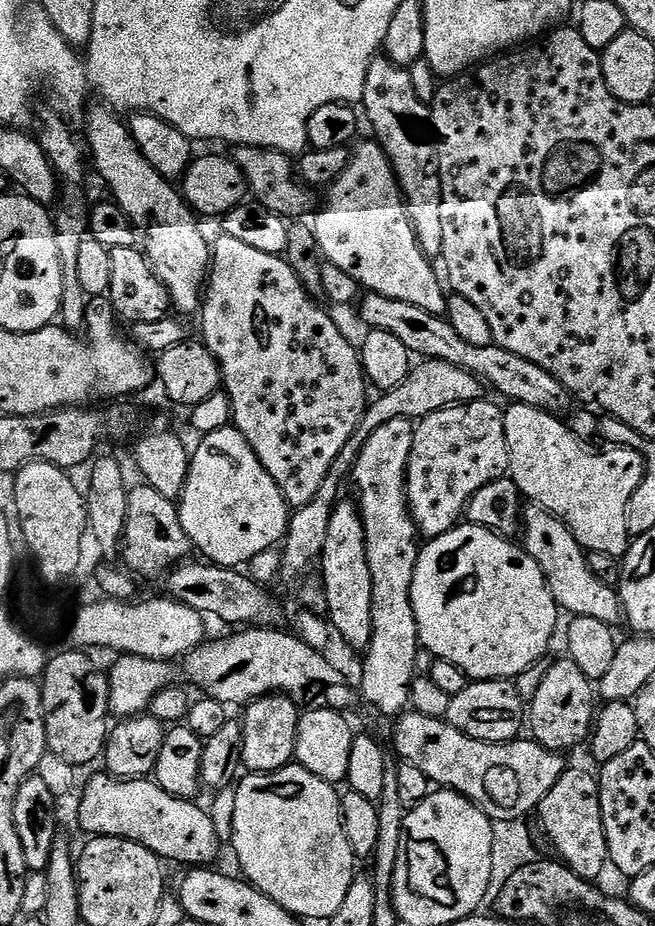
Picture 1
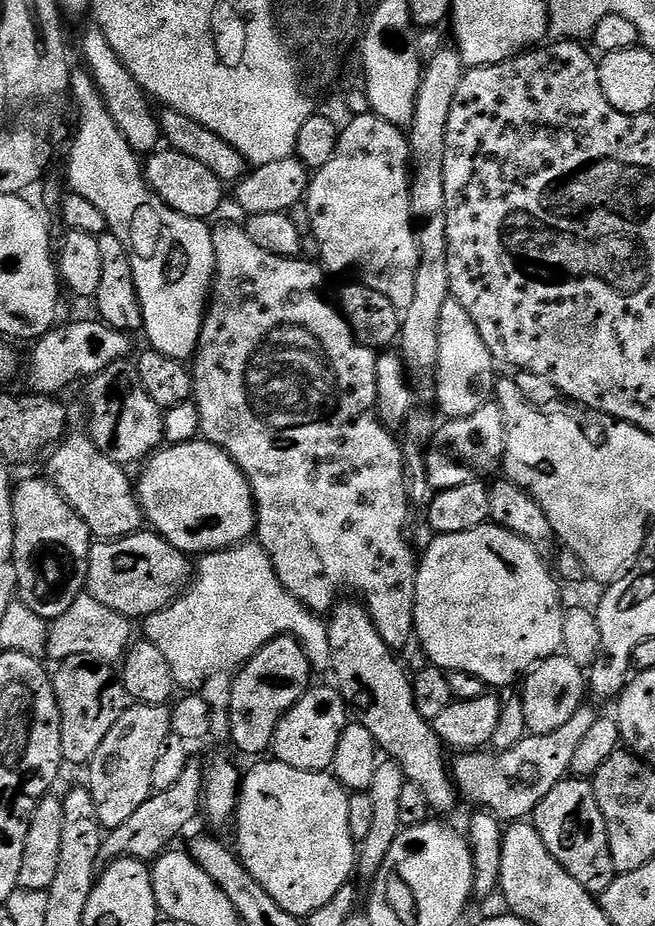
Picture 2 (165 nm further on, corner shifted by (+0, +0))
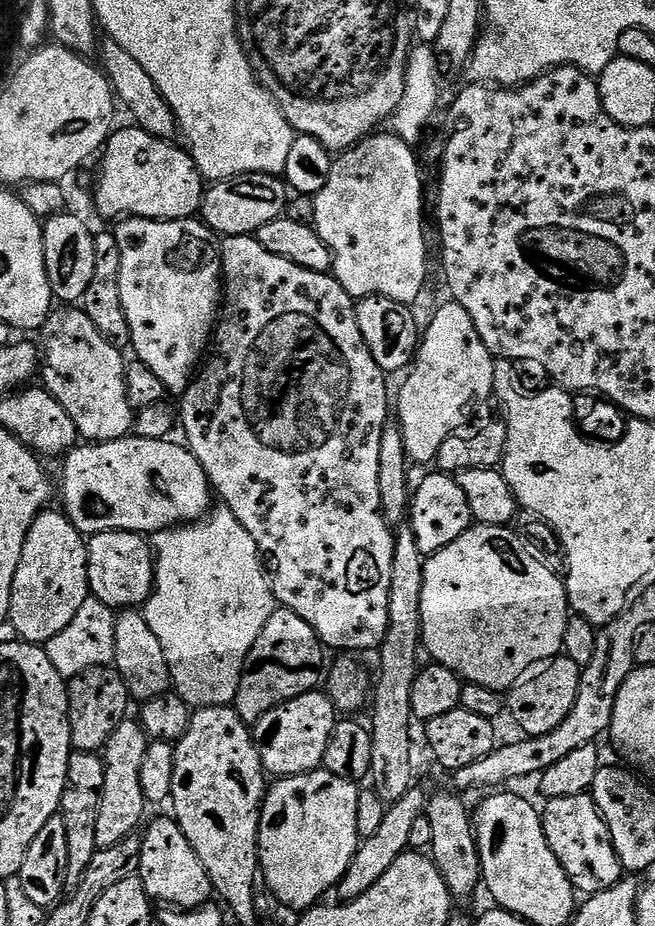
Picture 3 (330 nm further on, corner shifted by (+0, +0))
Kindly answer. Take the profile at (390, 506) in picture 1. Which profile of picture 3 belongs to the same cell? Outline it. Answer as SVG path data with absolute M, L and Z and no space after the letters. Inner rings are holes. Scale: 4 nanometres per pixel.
M255 235L227 237L227 239L219 245L219 250L220 266L222 269L222 307L218 312L218 323L214 329L214 339L211 341L210 351L207 353L206 359L202 364L203 371L193 379L192 385L190 385L179 397L178 420L182 428L184 424L185 438L183 437L183 439L186 441L187 448L194 454L194 458L198 458L202 470L206 470L208 482L212 486L213 493L215 493L219 499L220 496L224 499L221 500L223 507L228 508L234 514L234 518L238 518L238 522L242 522L242 526L246 526L246 534L250 534L250 538L254 538L254 542L260 548L261 553L267 557L266 564L270 569L272 593L276 595L277 605L294 610L294 614L298 614L298 618L303 618L304 621L310 622L310 626L314 626L314 634L318 634L318 638L325 649L332 650L332 648L340 648L336 650L343 650L348 654L361 654L360 652L366 651L367 648L372 648L372 650L379 649L380 643L384 640L384 635L388 629L390 570L394 566L394 546L396 545L393 529L386 522L384 511L382 510L382 498L378 494L378 446L382 446L382 434L385 428L389 427L390 424L390 392L388 396L388 384L386 382L386 380L388 380L387 373L382 371L378 366L378 362L374 362L374 354L370 354L370 350L362 338L362 330L358 330L358 318L356 317L356 304L354 303L354 298L338 281L336 281L335 275L326 272L306 270L302 266L298 266L286 258L278 258L274 254L270 254L266 250L266 246L259 244L259 242L256 241Z

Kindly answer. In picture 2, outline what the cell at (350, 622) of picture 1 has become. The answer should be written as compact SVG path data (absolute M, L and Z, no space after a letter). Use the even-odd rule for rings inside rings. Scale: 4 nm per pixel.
M341 599L331 609L326 623L330 634L330 654L332 655L331 675L336 675L335 687L339 688L340 695L344 697L344 703L348 705L353 713L358 715L358 722L370 730L377 749L387 759L396 763L404 771L405 780L414 782L414 786L422 789L426 794L426 802L433 813L452 812L458 801L458 789L450 775L449 761L444 761L445 744L440 741L438 734L433 730L430 721L418 714L418 706L414 706L414 690L409 673L404 673L402 665L396 661L397 653L386 646L382 634L376 628L359 599Z

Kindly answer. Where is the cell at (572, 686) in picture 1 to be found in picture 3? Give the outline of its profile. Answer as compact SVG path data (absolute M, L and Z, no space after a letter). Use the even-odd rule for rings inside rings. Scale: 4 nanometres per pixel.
M563 654L555 656L553 660L546 660L537 664L535 668L523 676L519 682L512 685L506 696L506 712L521 728L525 737L550 734L574 710L574 702L578 698L581 665L575 664Z

